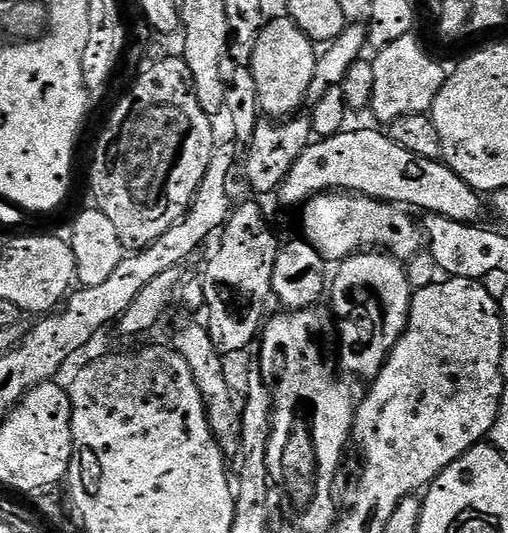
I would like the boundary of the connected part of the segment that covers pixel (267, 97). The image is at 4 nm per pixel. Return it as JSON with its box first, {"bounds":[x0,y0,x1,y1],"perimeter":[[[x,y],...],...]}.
{"bounds":[251,16,318,120],"perimeter":[[[282,16],[266,21],[265,27],[257,36],[251,51],[251,69],[255,88],[257,89],[257,105],[265,110],[270,119],[285,120],[296,115],[297,110],[309,98],[309,89],[315,76],[318,51],[315,49],[313,39],[306,36],[301,29],[293,23],[293,19]]]}

